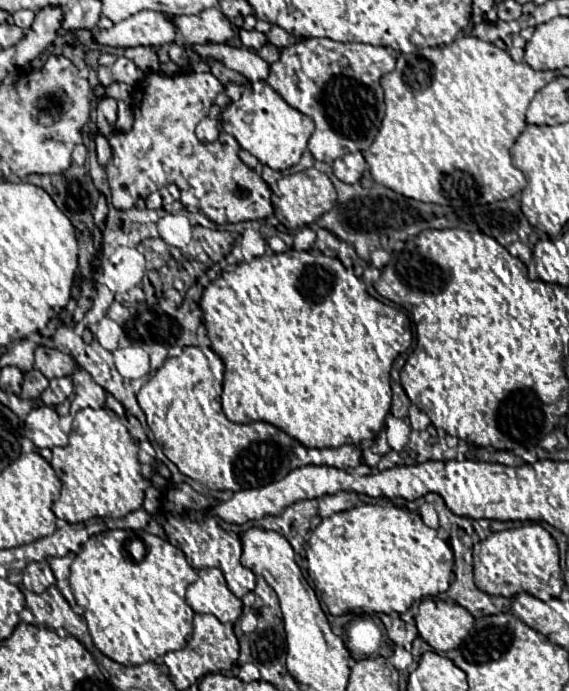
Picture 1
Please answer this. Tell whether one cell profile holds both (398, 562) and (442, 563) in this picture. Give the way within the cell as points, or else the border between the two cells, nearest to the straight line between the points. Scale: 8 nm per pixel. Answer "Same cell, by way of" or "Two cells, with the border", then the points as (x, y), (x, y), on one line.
Same cell, by way of (430, 558)

